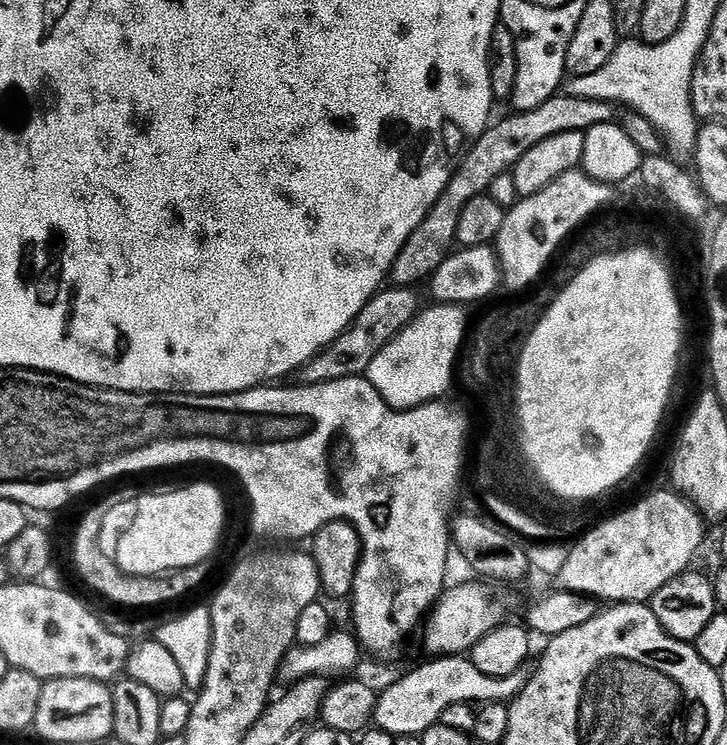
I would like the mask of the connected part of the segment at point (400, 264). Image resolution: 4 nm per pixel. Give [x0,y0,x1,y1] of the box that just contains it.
[390,94,618,286]

